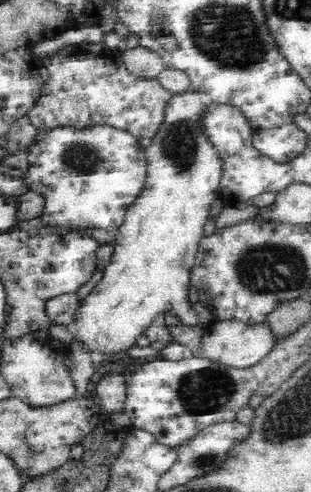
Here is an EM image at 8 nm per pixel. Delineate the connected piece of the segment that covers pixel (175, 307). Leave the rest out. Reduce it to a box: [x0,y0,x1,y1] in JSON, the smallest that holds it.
[70,90,223,355]

